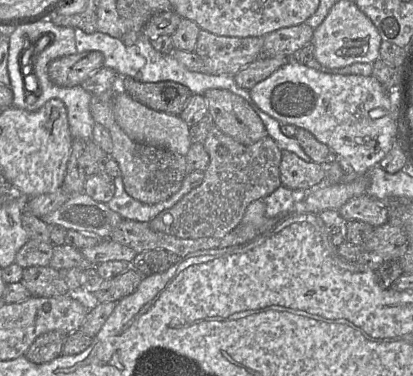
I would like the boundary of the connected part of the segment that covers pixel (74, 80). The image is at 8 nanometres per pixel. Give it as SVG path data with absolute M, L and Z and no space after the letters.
M89 51L53 60L48 66L48 75L57 86L73 87L81 85L84 80L103 67L103 54Z

